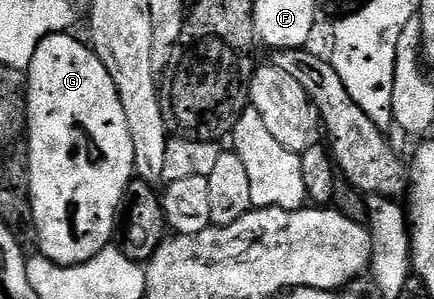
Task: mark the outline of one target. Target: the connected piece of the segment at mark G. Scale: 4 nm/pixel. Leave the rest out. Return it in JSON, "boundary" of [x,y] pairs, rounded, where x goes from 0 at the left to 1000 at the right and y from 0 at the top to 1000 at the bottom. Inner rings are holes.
{"boundary":[[[161,107],[111,117],[83,161],[83,187],[74,187],[74,214],[58,237],[69,729],[88,779],[94,860],[131,890],[180,890],[256,819],[281,659],[311,592],[304,441],[295,441],[295,388],[286,388],[267,281],[258,281],[249,227],[240,227],[205,151],[166,117]]]}

